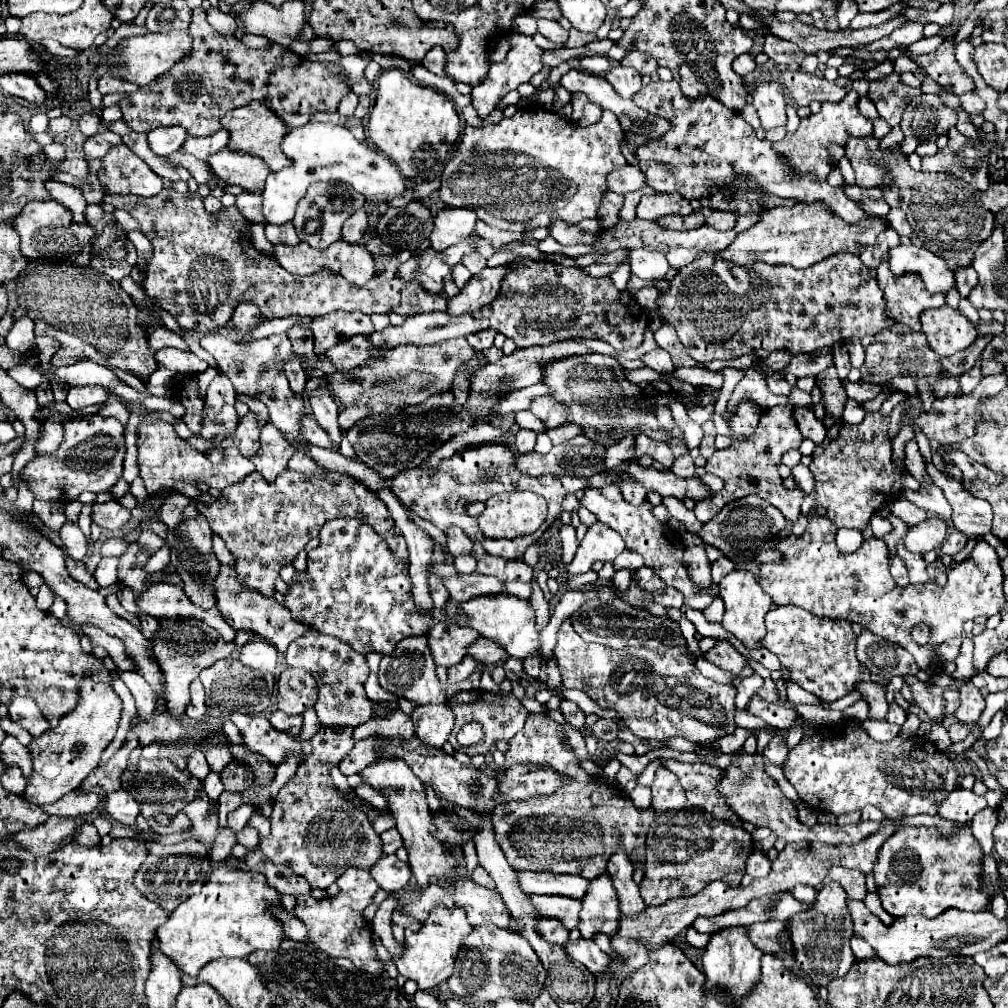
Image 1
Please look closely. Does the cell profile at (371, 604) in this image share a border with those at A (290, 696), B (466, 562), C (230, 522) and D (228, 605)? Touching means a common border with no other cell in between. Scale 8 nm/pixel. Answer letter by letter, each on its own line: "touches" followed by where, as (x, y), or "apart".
A: apart
B: apart
C: touches (372, 528)
D: touches (296, 618)

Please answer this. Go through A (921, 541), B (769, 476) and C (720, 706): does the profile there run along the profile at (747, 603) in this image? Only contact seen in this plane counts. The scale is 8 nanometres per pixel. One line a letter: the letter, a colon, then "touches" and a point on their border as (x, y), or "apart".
A: apart
B: apart
C: apart

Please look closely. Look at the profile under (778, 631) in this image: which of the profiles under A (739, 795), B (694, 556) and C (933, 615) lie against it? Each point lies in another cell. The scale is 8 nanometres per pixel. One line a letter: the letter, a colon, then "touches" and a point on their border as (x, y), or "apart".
A: apart
B: apart
C: touches (814, 614)

